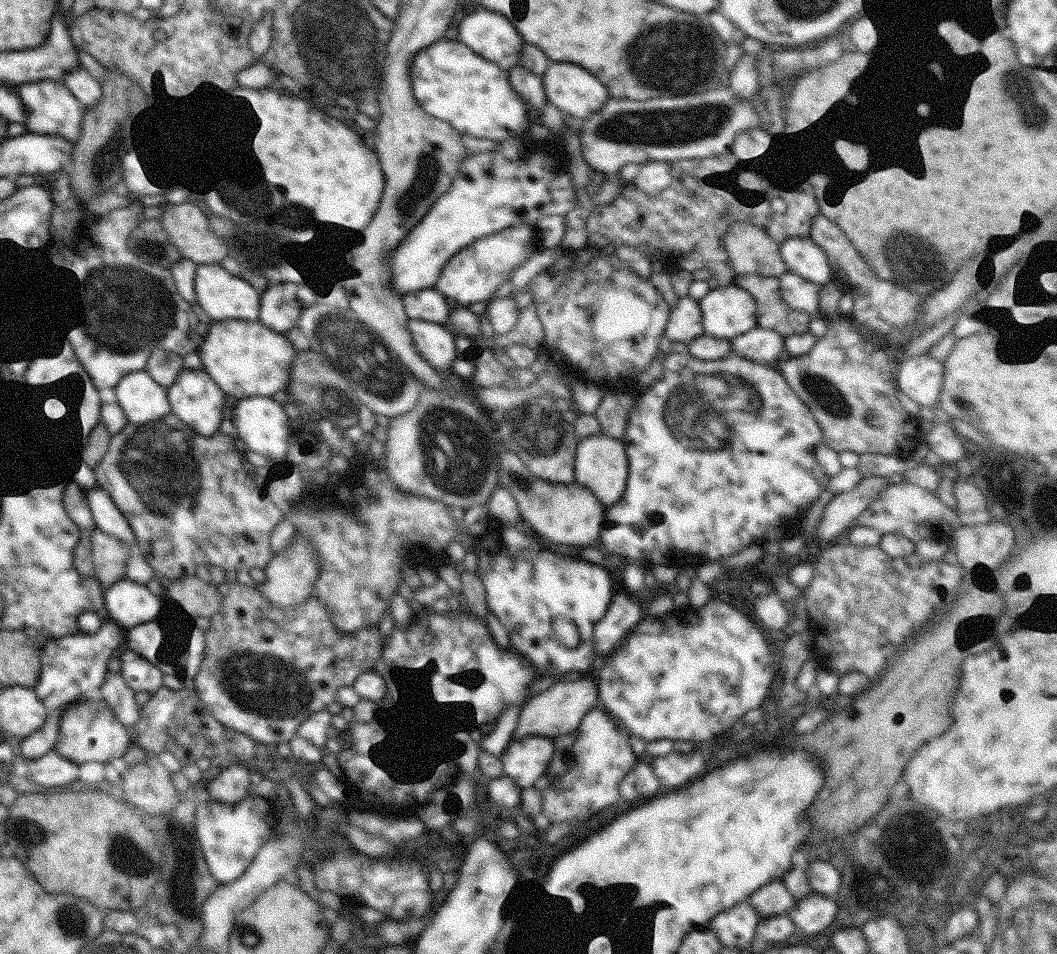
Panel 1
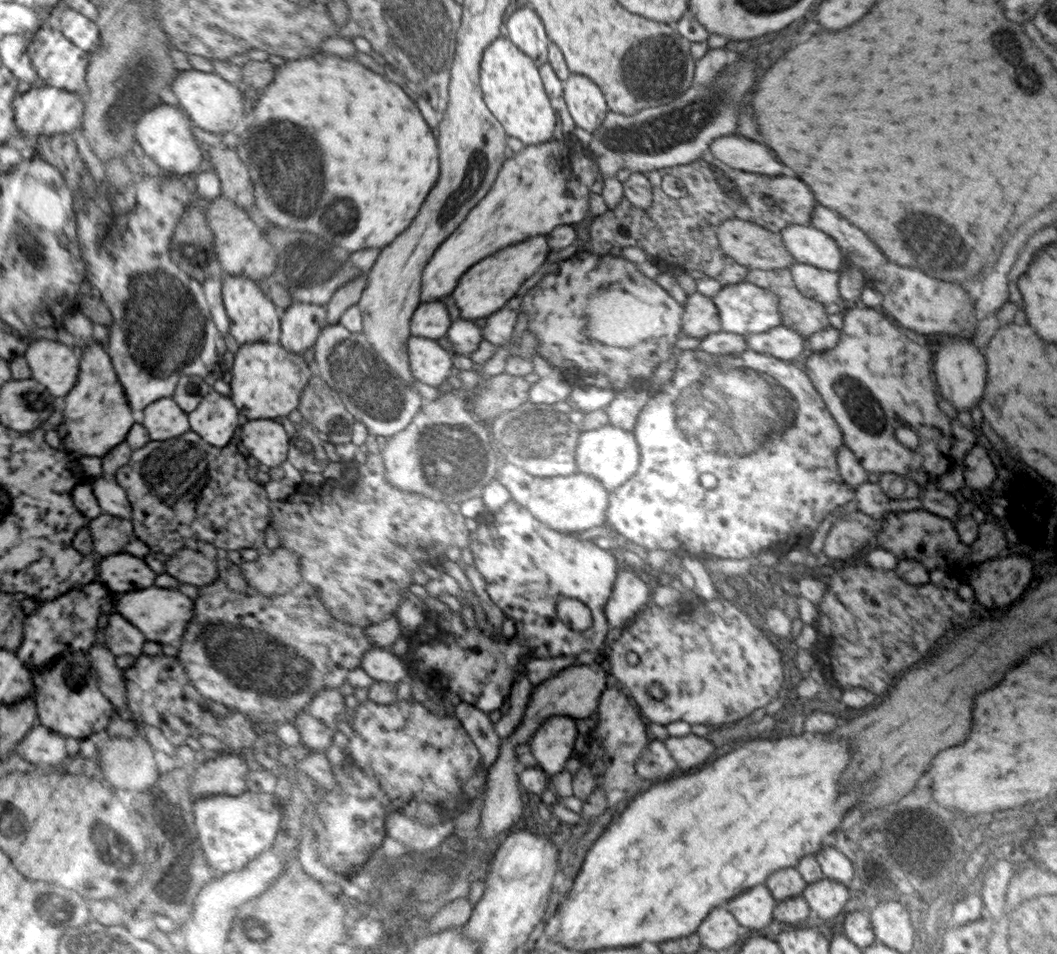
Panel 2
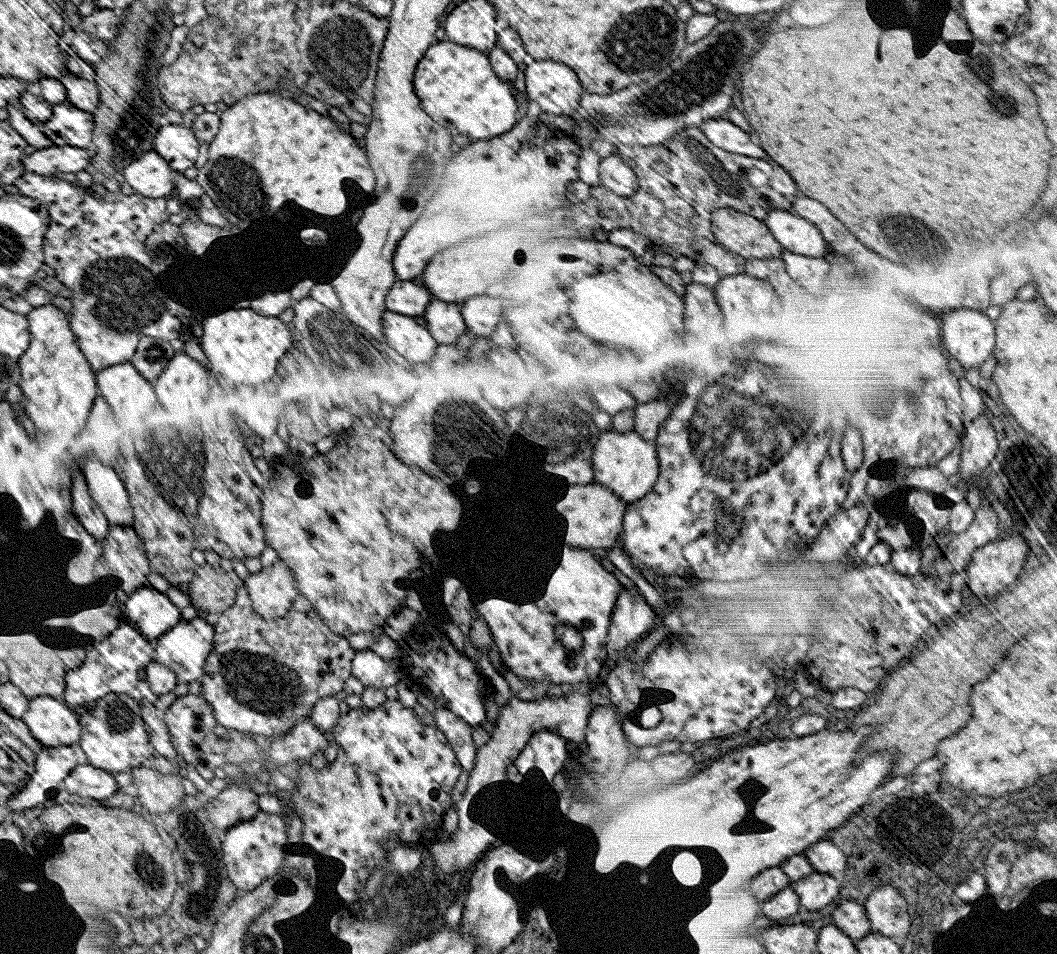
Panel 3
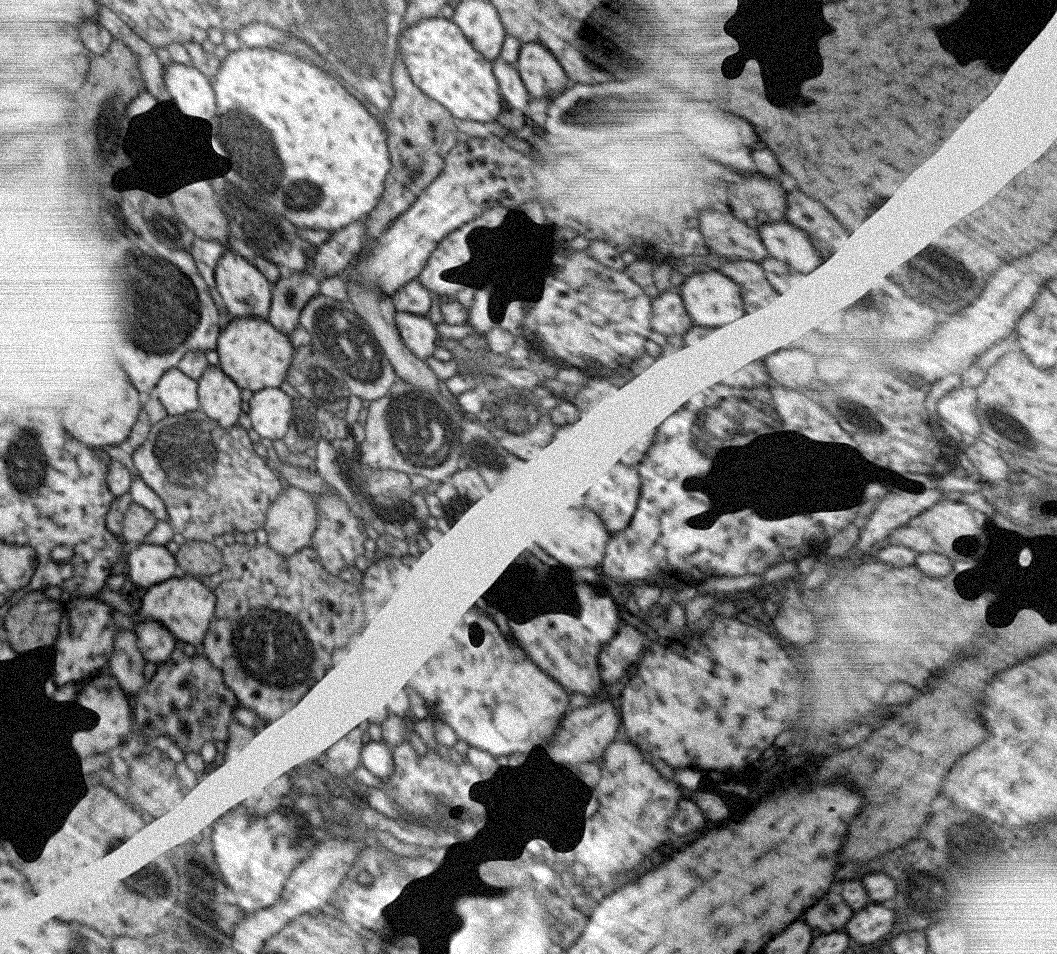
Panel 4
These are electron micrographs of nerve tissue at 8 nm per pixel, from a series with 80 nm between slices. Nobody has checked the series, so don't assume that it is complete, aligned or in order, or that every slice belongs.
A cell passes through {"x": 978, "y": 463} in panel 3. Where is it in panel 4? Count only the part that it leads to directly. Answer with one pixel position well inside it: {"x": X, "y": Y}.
{"x": 991, "y": 468}

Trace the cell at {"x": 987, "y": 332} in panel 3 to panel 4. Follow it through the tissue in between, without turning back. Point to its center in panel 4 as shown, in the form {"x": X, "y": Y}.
{"x": 958, "y": 408}

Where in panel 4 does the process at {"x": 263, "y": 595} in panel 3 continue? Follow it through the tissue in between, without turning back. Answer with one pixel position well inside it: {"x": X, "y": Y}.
{"x": 291, "y": 521}

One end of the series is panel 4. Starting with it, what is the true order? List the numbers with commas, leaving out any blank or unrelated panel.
4, 1, 2, 3

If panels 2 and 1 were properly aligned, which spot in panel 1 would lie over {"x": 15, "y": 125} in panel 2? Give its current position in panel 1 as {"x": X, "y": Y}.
{"x": 7, "y": 161}

